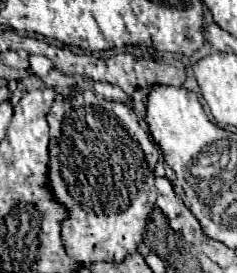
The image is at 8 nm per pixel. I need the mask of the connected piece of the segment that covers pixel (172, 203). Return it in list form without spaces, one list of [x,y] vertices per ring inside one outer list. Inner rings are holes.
[[[155,177],[157,187],[157,207],[165,213],[165,217],[177,217],[181,211],[181,199],[173,193],[173,185],[167,177]]]

